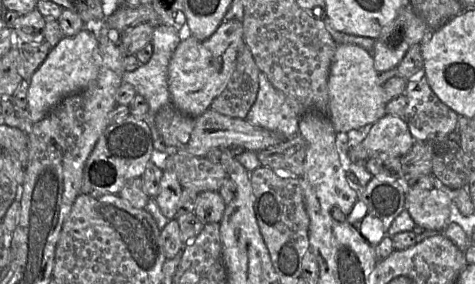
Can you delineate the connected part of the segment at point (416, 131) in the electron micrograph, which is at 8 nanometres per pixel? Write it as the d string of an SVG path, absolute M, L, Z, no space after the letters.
M423 68L407 80L405 94L407 104L403 118L415 141L446 136L457 128L459 115L433 92Z

